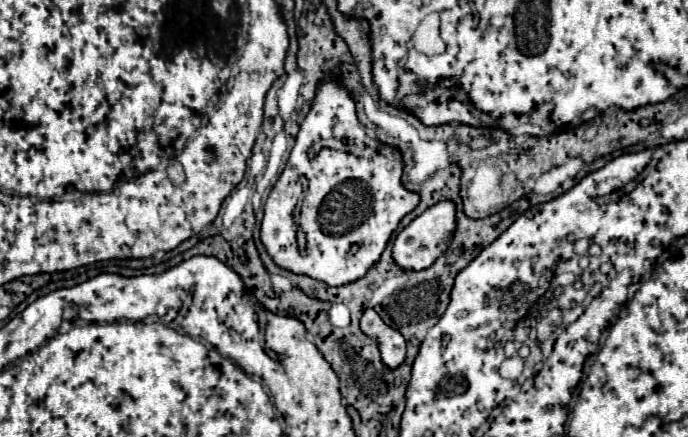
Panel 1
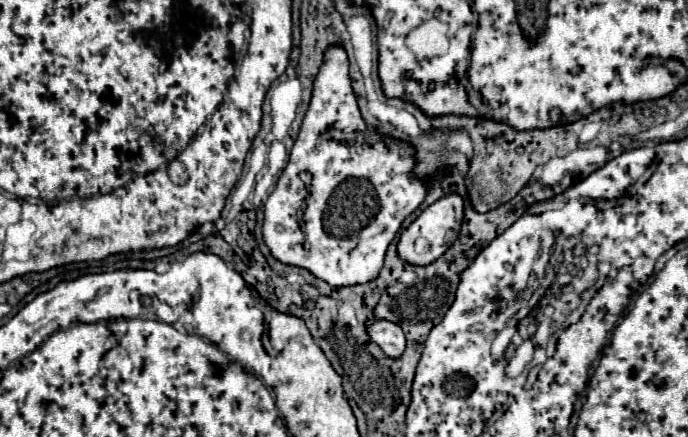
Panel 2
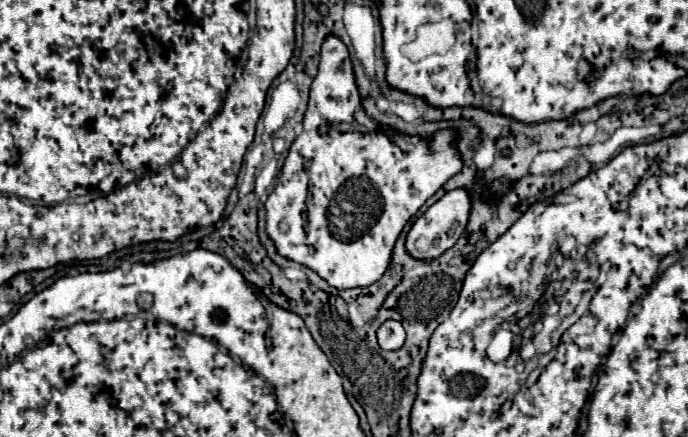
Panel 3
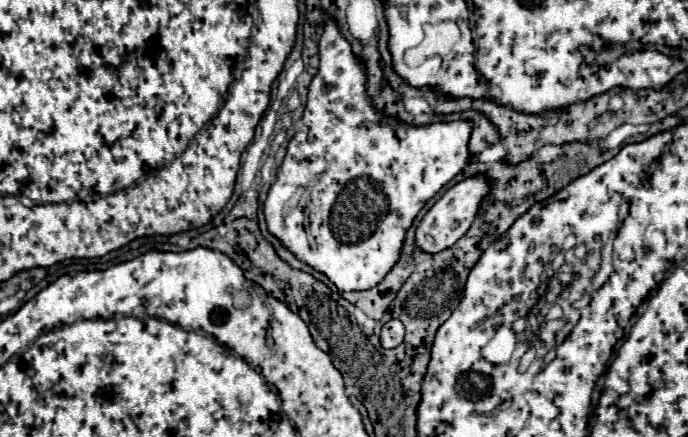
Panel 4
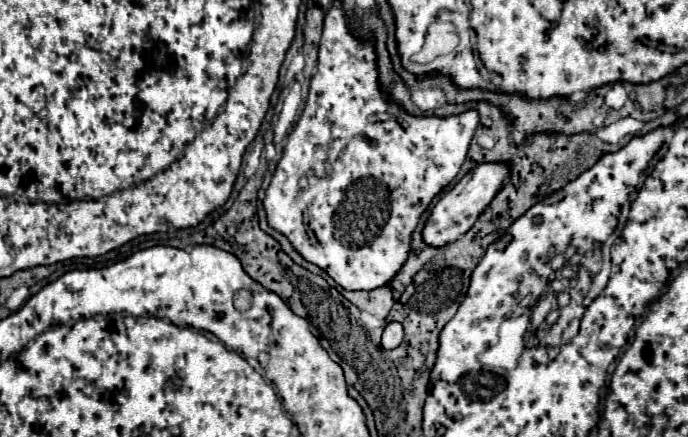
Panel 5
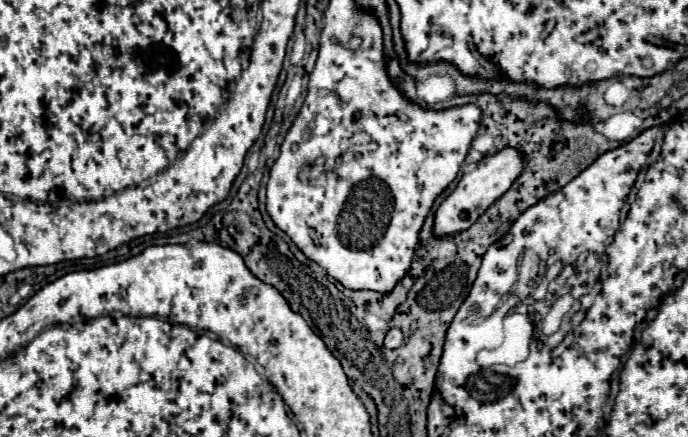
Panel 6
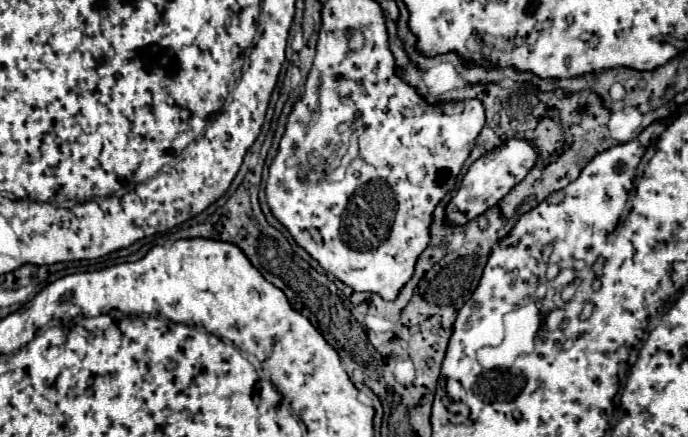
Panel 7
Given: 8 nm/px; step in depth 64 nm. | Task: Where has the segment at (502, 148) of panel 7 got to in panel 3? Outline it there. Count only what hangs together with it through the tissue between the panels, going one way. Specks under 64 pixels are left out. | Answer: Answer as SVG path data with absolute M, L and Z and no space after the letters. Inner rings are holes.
M454 188L446 192L436 204L432 204L412 226L406 238L406 248L408 252L418 258L418 260L428 260L428 258L438 258L442 252L452 248L456 240L462 236L466 230L468 218L470 218L470 208L472 208L472 196L468 188ZM422 242L422 246L420 246Z

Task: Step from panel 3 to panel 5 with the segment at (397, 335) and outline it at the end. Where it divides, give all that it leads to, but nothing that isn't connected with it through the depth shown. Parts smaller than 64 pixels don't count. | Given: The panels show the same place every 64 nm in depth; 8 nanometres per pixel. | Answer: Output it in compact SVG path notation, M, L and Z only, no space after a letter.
M390 322L390 324L384 328L384 334L382 334L382 346L384 346L386 350L398 348L400 342L402 342L402 336L404 336L404 328L402 328L398 322Z

